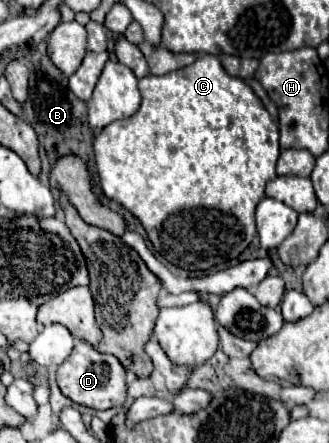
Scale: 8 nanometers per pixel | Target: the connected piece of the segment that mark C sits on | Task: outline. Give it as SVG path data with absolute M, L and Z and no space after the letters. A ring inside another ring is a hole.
M212 54L200 56L194 64L174 70L164 76L144 76L138 84L140 94L142 94L142 106L140 110L124 120L116 120L108 124L94 140L94 154L96 154L96 168L100 174L100 188L104 196L108 196L114 202L120 202L126 210L130 210L140 224L144 226L154 250L168 260L170 264L182 268L182 270L210 270L214 266L224 266L234 262L252 242L256 236L256 222L254 222L254 210L256 204L264 198L264 186L268 180L274 180L276 176L276 162L280 156L280 146L278 146L278 124L272 120L272 116L266 112L262 106L260 98L252 92L252 88L238 78L232 78L226 74L222 68L220 60Z

